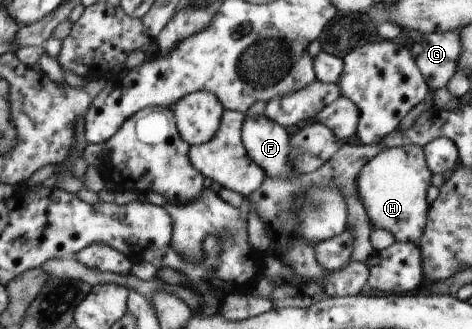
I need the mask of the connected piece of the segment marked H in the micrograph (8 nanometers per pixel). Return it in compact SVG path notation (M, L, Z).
M407 144L382 149L365 164L357 179L357 193L370 225L388 231L396 242L417 244L420 235L423 235L424 223L428 222L428 203L424 195L428 189L430 173L424 151L419 146Z

